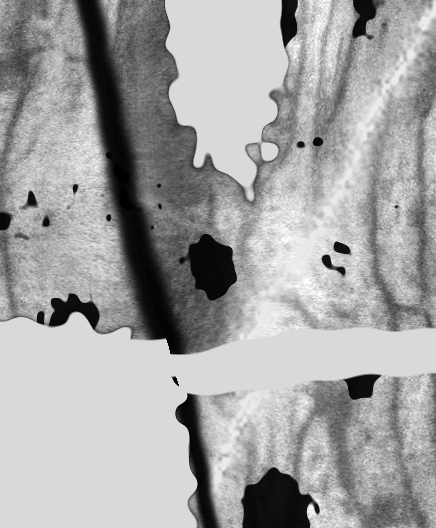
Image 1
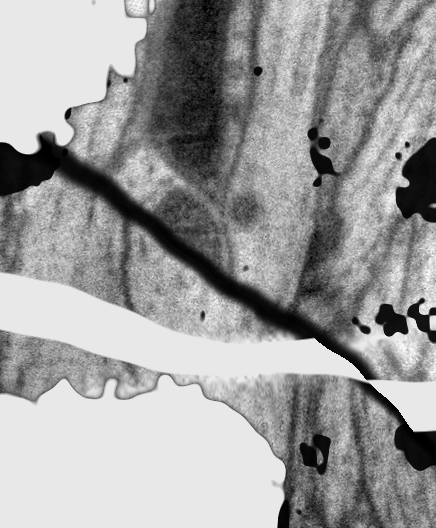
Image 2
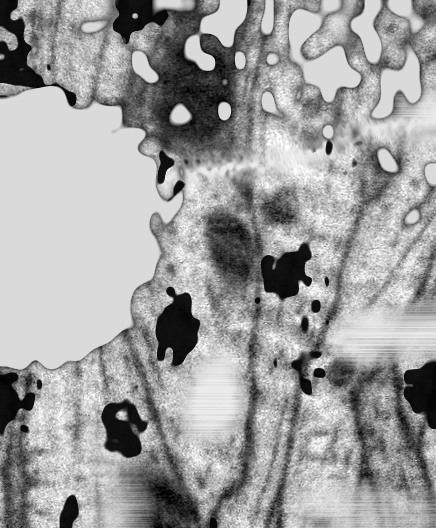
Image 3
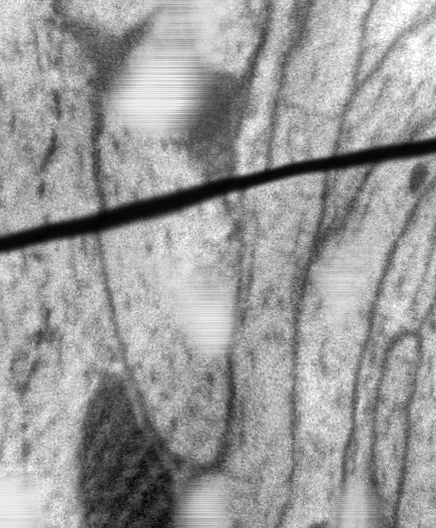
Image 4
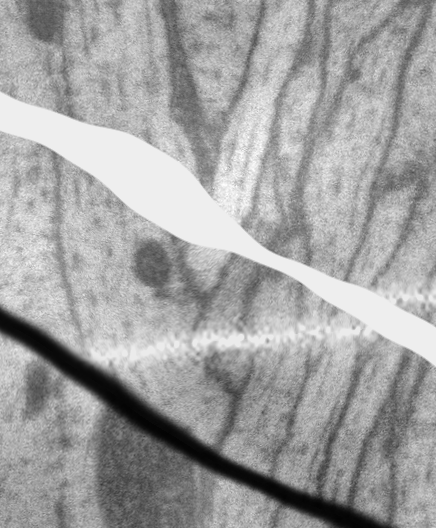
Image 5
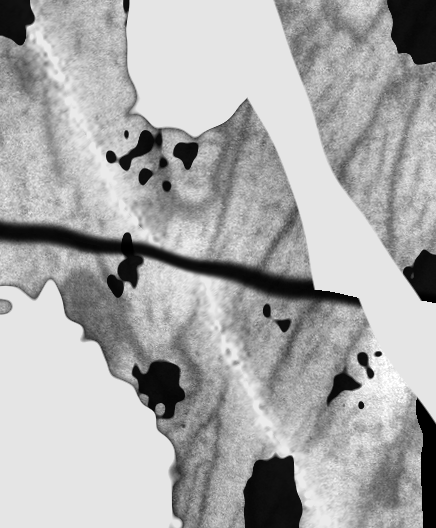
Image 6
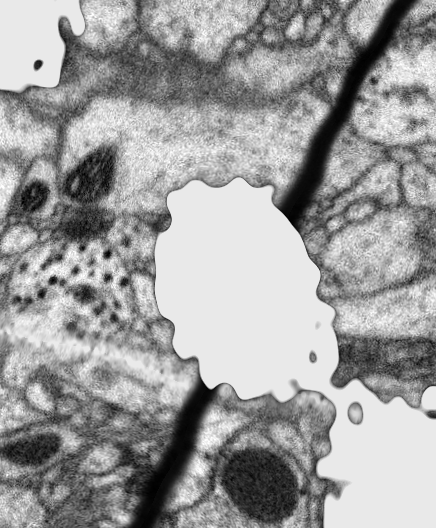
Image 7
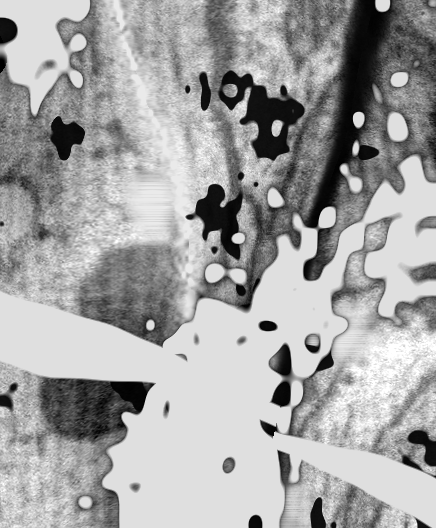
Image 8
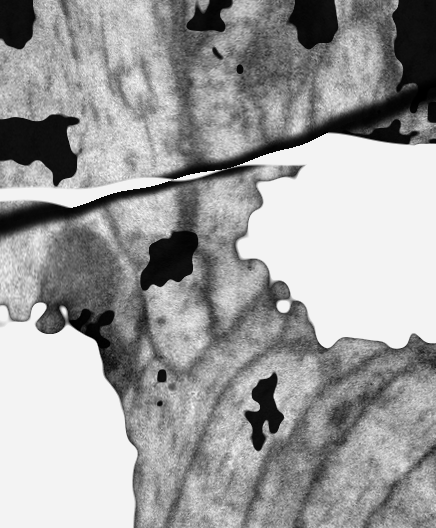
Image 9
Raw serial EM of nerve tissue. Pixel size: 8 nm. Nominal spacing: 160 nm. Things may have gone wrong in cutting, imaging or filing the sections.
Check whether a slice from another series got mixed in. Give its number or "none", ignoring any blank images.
7

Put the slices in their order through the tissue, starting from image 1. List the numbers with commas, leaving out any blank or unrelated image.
1, 2, 3, 4, 5, 6, 8, 9

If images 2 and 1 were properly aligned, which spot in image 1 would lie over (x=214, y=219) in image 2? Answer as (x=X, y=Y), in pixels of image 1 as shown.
(x=197, y=227)

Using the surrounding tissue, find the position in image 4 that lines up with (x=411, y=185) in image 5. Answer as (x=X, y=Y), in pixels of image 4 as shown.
(x=407, y=178)

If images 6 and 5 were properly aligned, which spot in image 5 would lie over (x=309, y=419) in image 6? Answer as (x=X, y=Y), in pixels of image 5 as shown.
(x=322, y=460)

